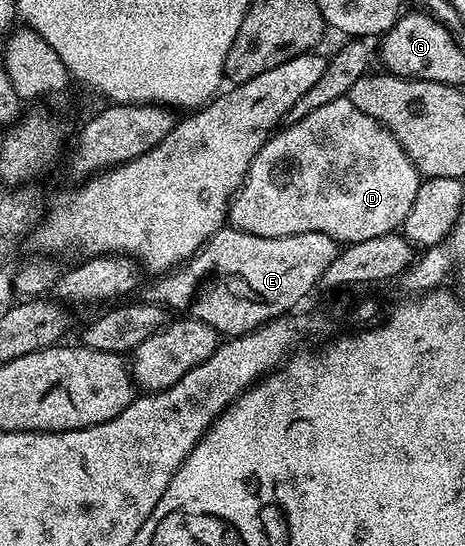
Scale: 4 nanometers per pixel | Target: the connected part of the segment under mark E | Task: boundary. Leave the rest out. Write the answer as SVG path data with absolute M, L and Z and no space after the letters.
M228 224L221 227L221 229L215 231L211 237L201 246L193 257L182 262L180 266L175 270L169 271L168 274L163 274L152 279L153 283L146 288L145 294L143 294L144 301L153 302L156 306L164 306L166 311L173 312L178 310L178 315L184 316L186 319L194 322L202 322L207 324L213 330L216 330L218 335L224 336L226 339L238 338L244 334L249 334L252 330L257 330L265 323L270 322L272 318L280 318L288 315L309 293L314 289L318 289L323 272L327 272L327 268L331 264L331 260L335 260L339 249L339 243L335 239L329 236L323 236L321 232L299 232L298 234L292 234L291 236L275 236L274 238L268 238L267 236L255 236L251 232L243 232L242 230L236 230L233 226Z

